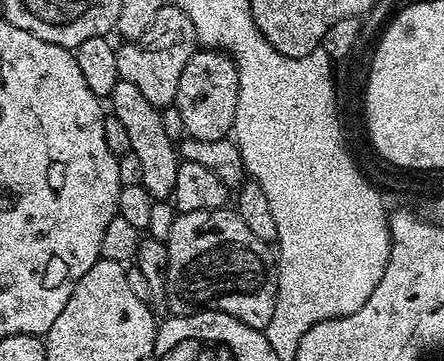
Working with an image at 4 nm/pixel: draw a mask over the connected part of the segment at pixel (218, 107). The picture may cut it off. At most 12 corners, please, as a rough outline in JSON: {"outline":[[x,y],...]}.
{"outline":[[198,48],[179,75],[188,136],[229,137],[239,71],[228,53]]}

